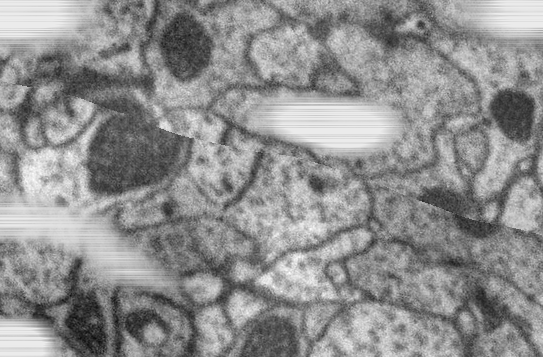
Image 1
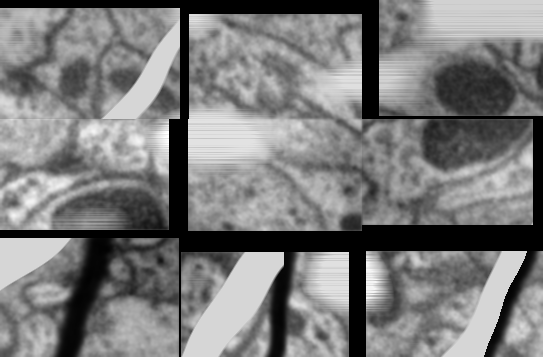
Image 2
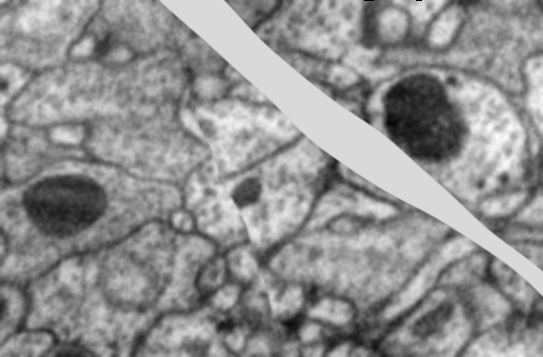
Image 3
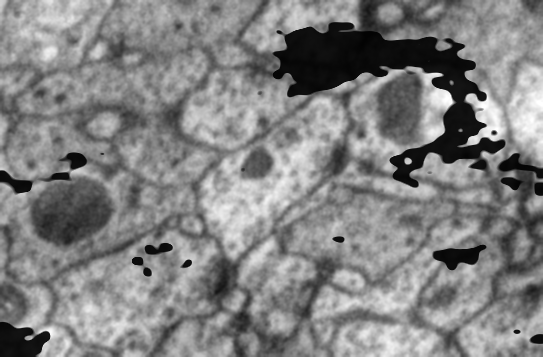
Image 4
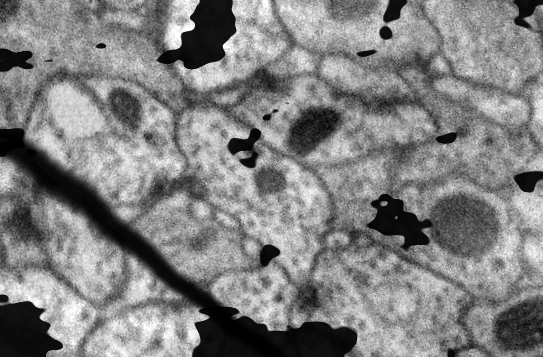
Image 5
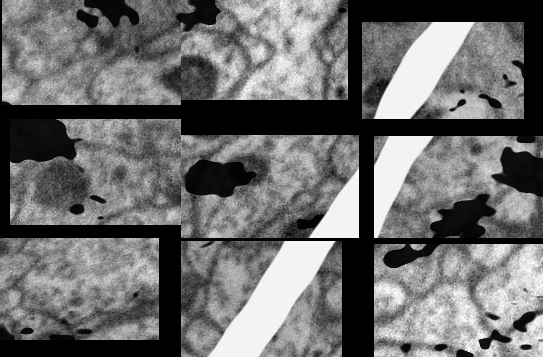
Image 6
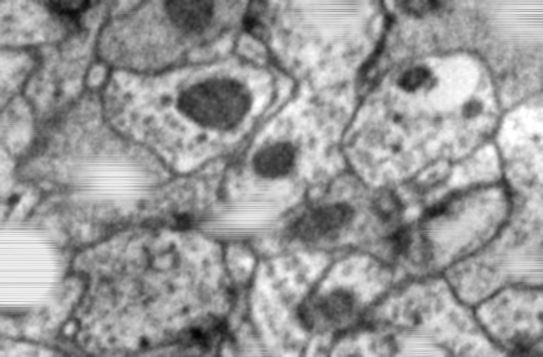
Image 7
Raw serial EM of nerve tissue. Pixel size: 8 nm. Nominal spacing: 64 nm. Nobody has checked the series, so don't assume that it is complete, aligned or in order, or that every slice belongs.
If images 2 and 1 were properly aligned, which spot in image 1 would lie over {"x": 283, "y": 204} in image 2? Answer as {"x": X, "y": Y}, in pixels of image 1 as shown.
{"x": 446, "y": 84}

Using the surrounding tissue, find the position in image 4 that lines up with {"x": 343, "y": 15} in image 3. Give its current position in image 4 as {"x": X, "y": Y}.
{"x": 333, "y": 11}

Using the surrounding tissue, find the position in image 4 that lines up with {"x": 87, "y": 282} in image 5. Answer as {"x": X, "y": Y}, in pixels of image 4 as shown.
{"x": 469, "y": 302}

